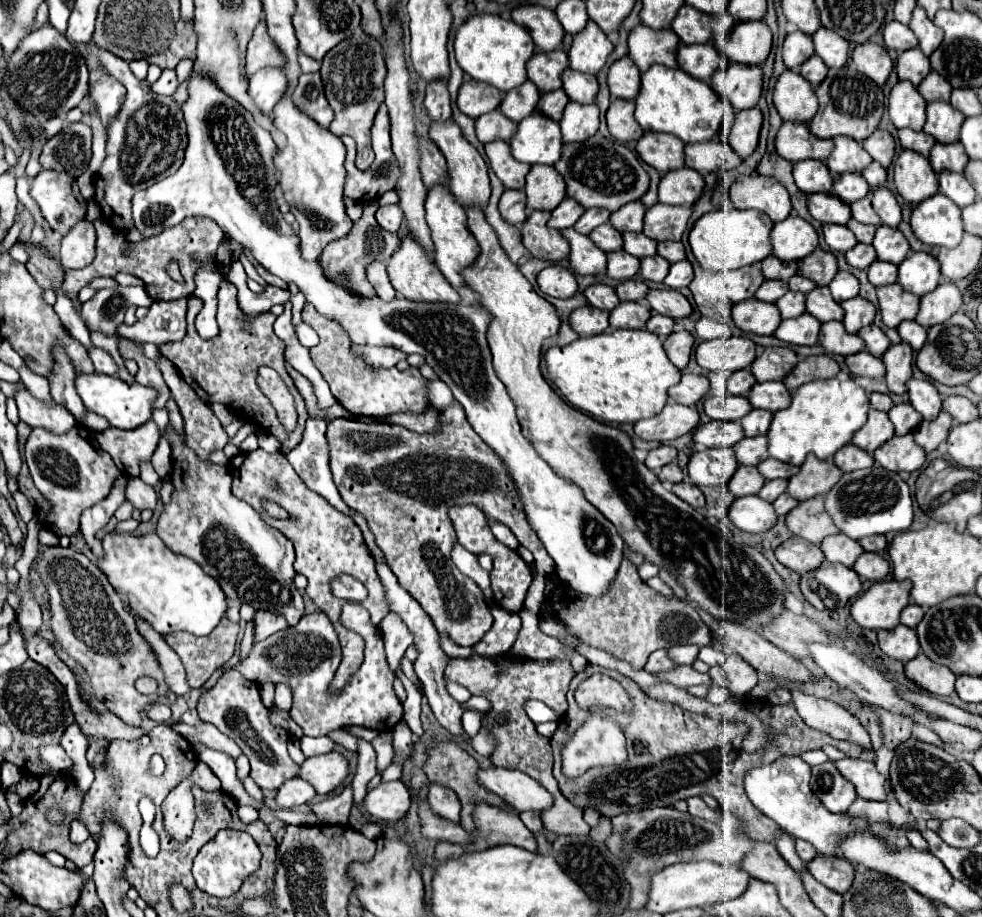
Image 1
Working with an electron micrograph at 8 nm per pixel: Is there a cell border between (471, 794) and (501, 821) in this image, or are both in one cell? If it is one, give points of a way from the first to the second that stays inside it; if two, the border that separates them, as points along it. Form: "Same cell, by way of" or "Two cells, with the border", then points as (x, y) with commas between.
Two cells, with the border (474, 834), (476, 833), (476, 824), (473, 812), (480, 803), (487, 803), (507, 812), (515, 813)

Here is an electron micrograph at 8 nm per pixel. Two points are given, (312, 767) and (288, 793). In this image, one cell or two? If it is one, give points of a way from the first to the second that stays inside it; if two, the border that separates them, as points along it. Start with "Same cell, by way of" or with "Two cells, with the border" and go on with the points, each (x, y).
Two cells, with the border (296, 777), (302, 778), (303, 780), (305, 780), (305, 782), (311, 783), (311, 786), (314, 786), (317, 798)

